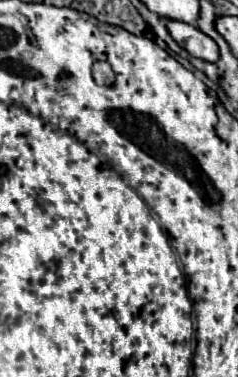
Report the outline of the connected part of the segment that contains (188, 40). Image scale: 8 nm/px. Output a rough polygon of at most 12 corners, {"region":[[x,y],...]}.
{"region":[[167,21],[171,37],[193,57],[219,59],[217,43],[197,27]]}

